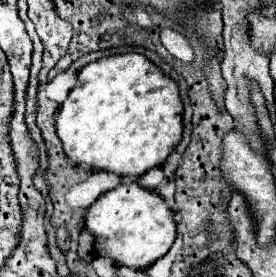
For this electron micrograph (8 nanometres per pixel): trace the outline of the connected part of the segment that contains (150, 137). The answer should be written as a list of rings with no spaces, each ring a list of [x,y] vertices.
[[[124,53],[102,57],[88,63],[70,91],[68,99],[62,103],[56,133],[64,145],[64,153],[78,165],[92,165],[98,171],[114,171],[122,177],[140,177],[152,167],[158,167],[176,149],[182,139],[182,113],[184,105],[180,99],[178,83],[162,73],[148,57],[140,53]]]

